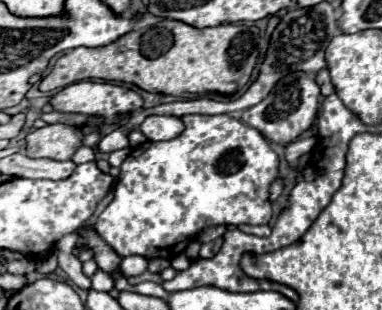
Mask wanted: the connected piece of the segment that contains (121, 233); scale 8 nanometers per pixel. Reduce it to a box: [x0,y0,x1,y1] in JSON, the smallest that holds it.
[95,114,279,258]

